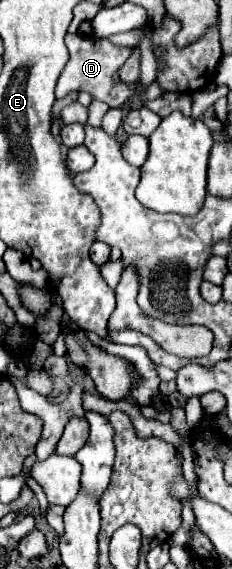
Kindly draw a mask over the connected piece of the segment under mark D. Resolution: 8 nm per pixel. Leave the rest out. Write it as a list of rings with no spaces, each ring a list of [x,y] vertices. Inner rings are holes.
[[[72,33],[66,35],[66,47],[70,51],[70,59],[58,81],[58,99],[64,99],[72,91],[76,91],[76,93],[88,91],[93,99],[108,103],[110,107],[122,107],[130,97],[134,97],[138,93],[138,85],[128,85],[128,83],[114,85],[114,81],[112,81],[114,71],[130,57],[130,49],[116,47],[108,39],[94,41],[90,37],[72,35]]]

